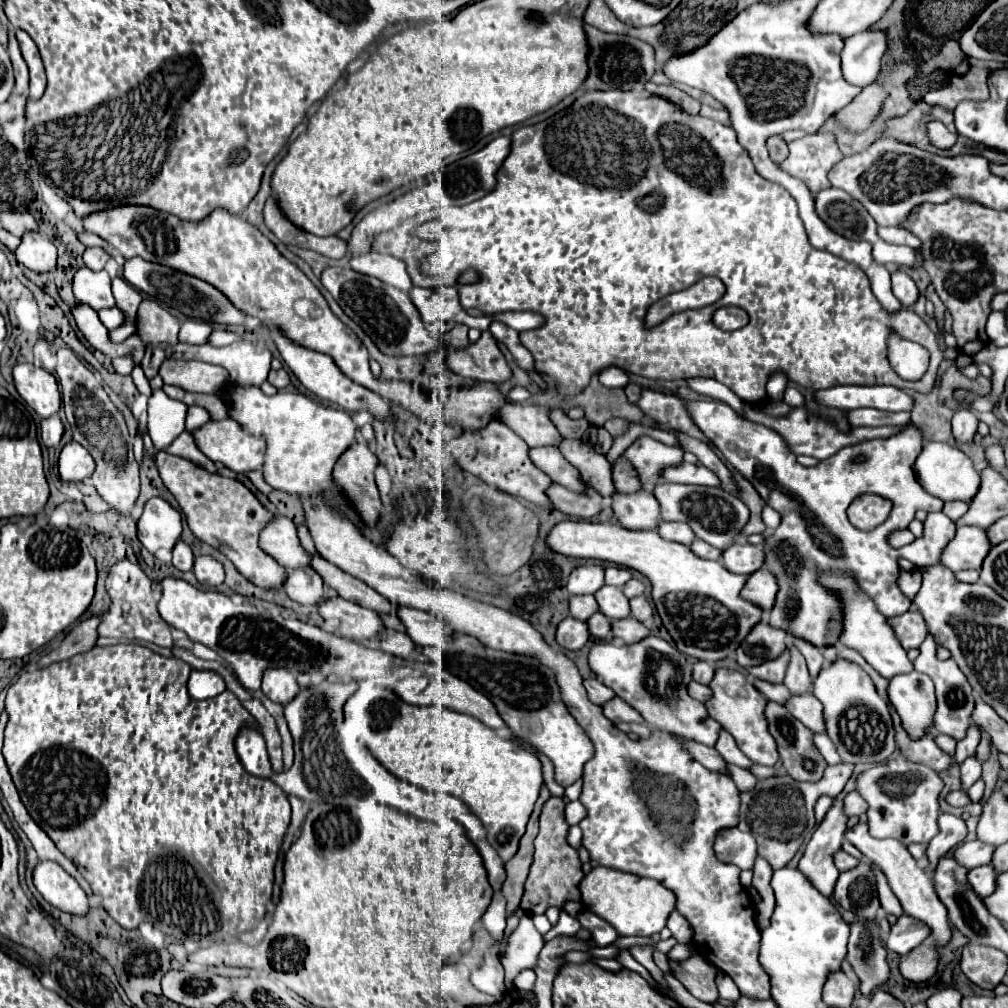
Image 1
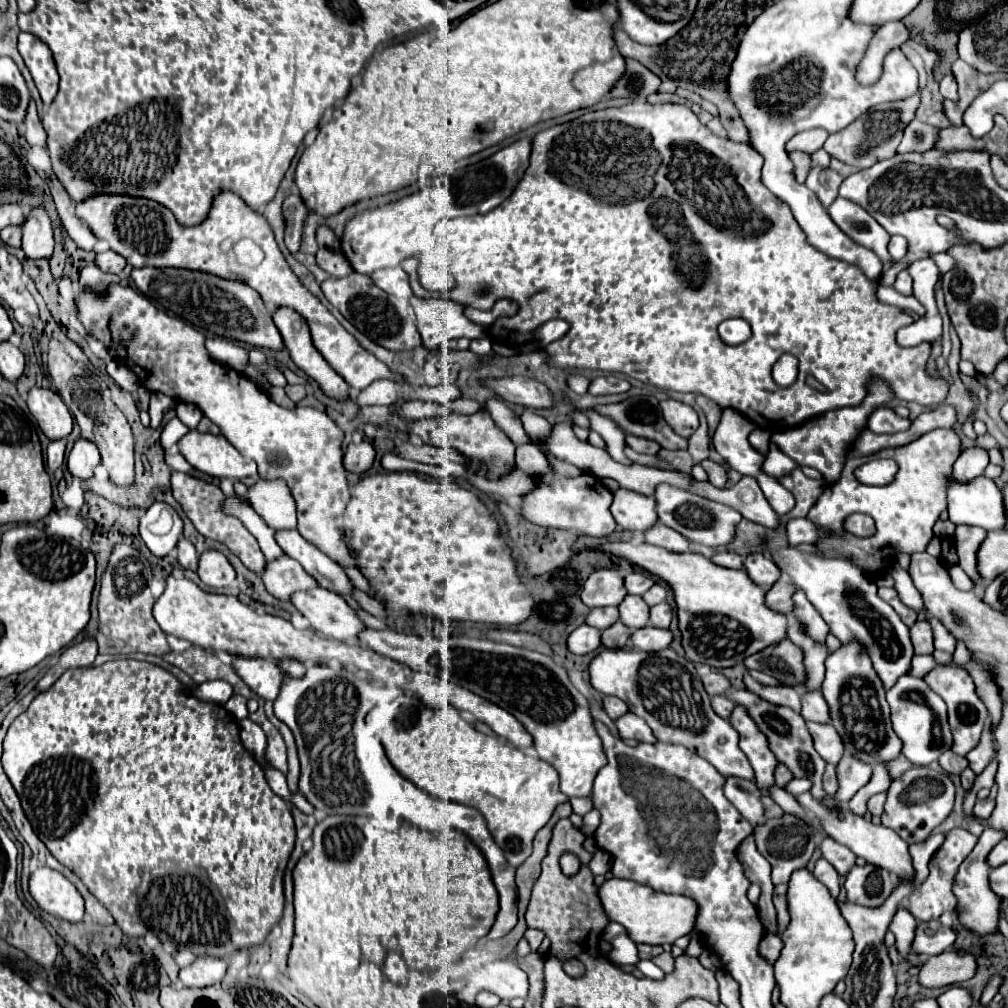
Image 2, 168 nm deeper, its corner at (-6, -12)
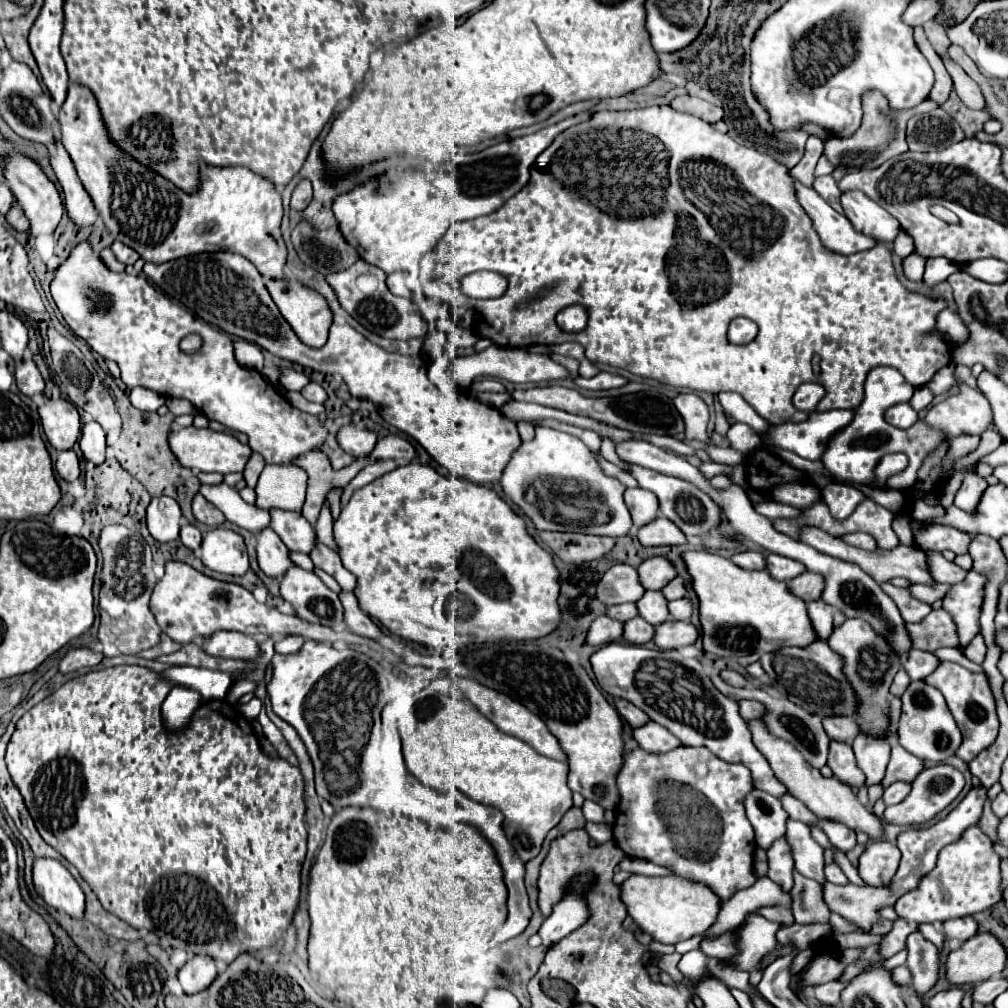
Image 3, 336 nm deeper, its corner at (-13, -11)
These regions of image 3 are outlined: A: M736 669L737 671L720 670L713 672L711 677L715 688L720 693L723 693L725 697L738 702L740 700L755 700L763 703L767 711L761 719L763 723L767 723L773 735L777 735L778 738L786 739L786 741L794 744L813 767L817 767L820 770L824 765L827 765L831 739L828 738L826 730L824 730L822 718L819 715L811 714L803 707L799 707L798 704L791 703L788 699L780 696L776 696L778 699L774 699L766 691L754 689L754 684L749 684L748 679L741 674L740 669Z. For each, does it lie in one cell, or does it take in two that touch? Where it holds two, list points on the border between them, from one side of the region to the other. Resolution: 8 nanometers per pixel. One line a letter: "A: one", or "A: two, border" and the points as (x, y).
A: two, border (718, 672), (731, 686), (744, 687), (750, 684)

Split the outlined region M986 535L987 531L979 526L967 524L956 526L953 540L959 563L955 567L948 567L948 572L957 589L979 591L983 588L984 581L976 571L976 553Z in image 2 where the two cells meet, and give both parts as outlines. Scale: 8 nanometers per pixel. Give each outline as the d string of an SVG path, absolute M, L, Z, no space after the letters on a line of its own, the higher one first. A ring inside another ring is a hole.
M958 524L953 538L959 557L958 566L974 580L977 591L983 588L984 581L976 571L976 553L986 535L987 531L979 526Z
M960 566L948 567L948 572L951 576L951 581L962 591L976 590L974 580L965 573Z

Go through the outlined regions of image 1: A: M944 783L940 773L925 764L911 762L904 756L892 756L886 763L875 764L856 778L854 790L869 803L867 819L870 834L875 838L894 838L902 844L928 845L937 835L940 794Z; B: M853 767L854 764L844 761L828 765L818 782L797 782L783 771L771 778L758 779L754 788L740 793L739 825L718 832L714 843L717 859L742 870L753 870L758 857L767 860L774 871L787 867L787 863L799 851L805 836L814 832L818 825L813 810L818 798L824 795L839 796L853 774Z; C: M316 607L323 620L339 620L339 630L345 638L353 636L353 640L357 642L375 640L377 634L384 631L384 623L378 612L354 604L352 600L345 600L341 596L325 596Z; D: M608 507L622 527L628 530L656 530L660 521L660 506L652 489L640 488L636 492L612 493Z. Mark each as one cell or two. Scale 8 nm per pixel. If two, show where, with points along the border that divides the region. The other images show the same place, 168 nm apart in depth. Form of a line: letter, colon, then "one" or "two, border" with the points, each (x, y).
A: one
B: two, border (736, 827), (746, 831), (753, 838), (756, 842), (758, 856)
C: one
D: one

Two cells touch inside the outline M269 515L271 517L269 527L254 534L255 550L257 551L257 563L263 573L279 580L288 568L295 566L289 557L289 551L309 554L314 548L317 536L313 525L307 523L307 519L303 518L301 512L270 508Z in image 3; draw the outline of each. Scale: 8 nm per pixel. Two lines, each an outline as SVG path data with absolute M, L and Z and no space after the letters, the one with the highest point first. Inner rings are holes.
M270 508L269 527L276 532L289 551L309 554L314 548L317 536L313 525L307 523L301 512Z
M265 527L255 533L254 541L257 563L265 575L279 580L288 568L295 566L289 557L288 548L271 527Z

